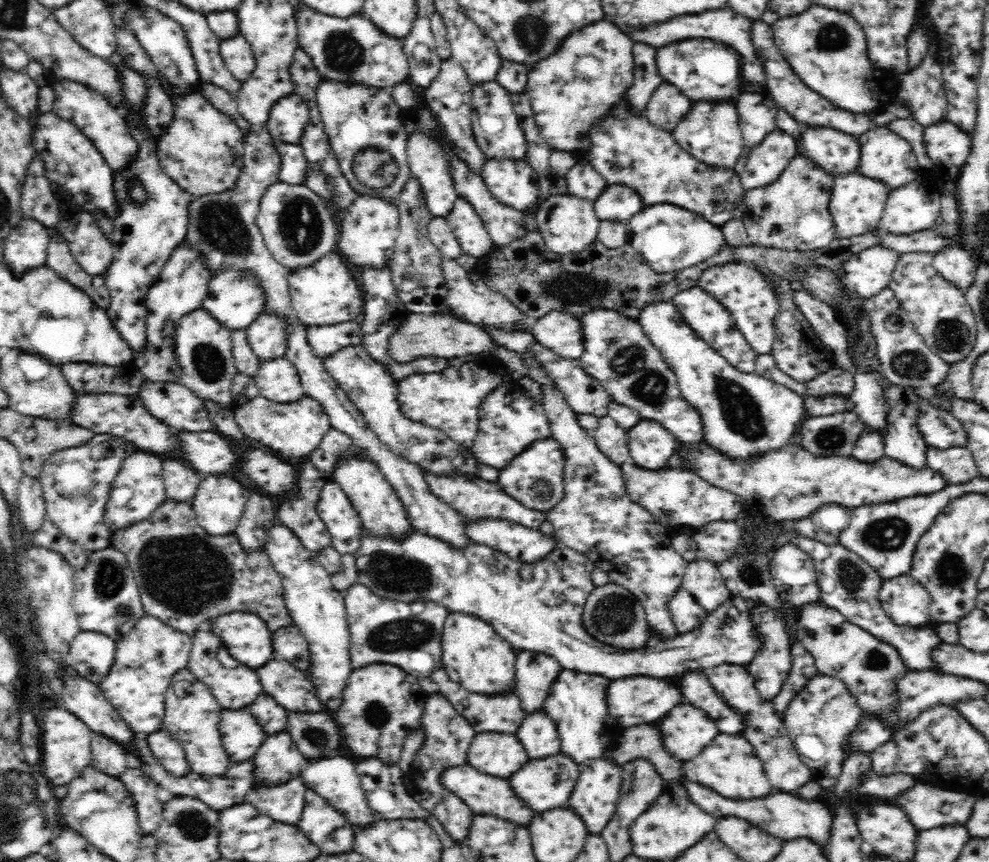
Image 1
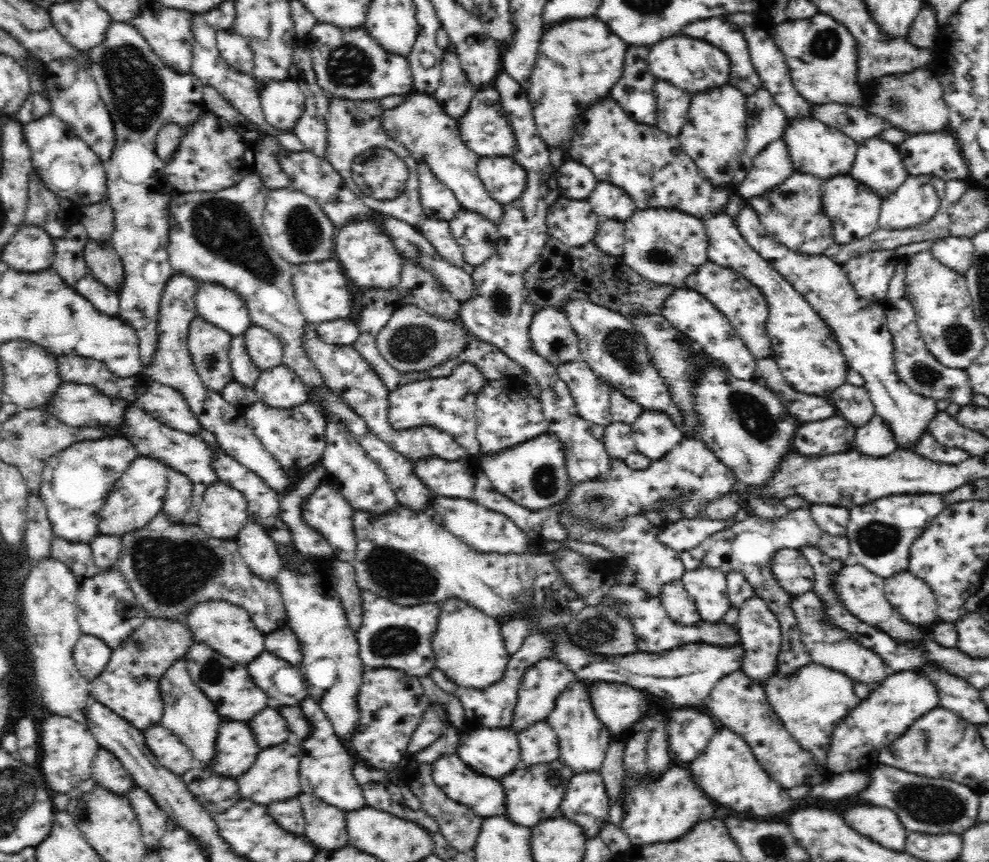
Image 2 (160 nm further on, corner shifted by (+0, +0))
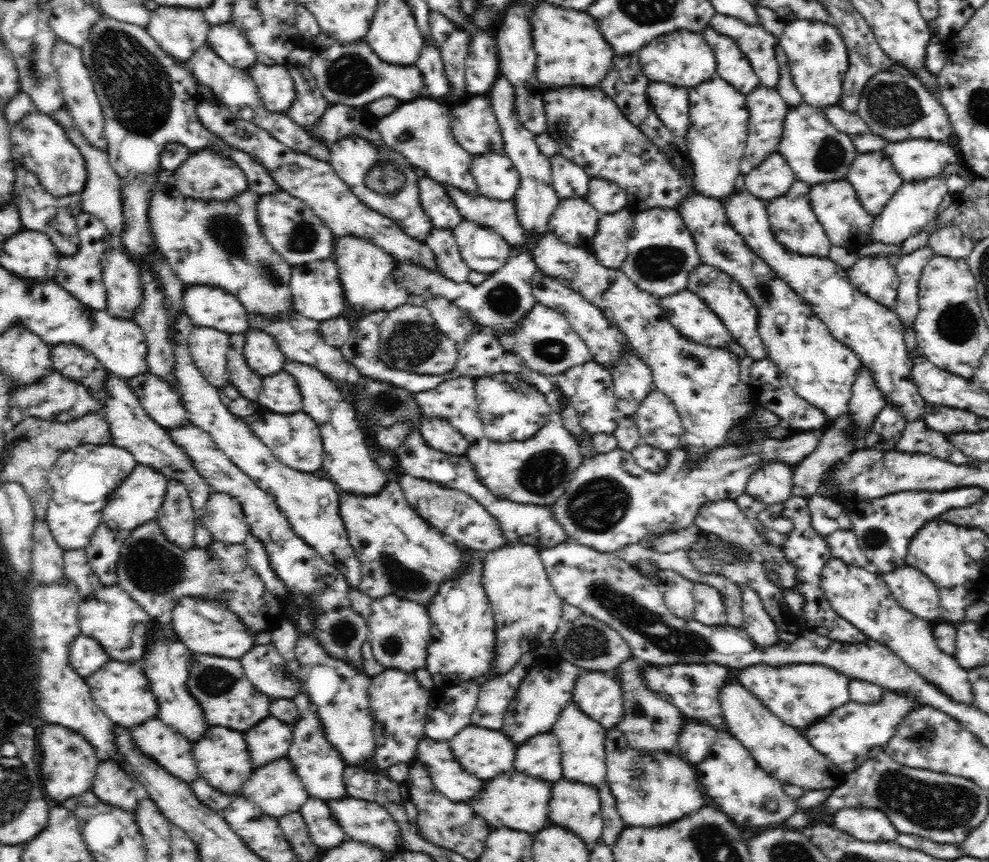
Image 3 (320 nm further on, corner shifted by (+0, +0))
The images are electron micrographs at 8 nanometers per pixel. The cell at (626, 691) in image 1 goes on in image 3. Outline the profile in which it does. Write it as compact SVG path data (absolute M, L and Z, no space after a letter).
M581 672L572 690L571 702L606 730L614 729L622 720L622 687L611 673Z

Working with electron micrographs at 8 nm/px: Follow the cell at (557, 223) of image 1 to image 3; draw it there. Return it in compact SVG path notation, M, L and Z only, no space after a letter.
M585 197L562 199L550 216L549 230L562 242L590 249L603 215Z

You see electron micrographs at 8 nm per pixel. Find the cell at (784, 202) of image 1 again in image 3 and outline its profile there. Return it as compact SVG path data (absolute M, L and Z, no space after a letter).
M796 180L786 194L767 202L770 228L776 240L790 253L805 257L826 258L829 256L832 244L812 210L810 197L808 197L809 192L810 185Z

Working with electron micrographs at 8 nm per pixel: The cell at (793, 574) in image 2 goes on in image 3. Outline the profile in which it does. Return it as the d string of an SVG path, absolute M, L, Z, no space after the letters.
M728 499L714 500L714 502L702 504L702 506L698 508L698 514L694 516L693 524L696 525L701 532L705 531L706 533L716 534L724 540L738 544L739 548L752 552L760 561L767 562L767 564L777 572L779 578L781 578L781 584L783 584L784 588L792 589L798 584L796 567L790 565L788 560L784 558L777 539L770 541L767 536L760 534L756 528L753 528L753 526L750 525L750 519L739 509L735 501Z

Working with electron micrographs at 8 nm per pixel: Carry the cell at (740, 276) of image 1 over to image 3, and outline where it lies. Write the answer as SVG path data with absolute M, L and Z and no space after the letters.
M700 264L690 273L687 291L697 294L710 307L726 329L754 361L768 358L768 353L758 331L758 312L748 294L735 282L729 274L712 266Z

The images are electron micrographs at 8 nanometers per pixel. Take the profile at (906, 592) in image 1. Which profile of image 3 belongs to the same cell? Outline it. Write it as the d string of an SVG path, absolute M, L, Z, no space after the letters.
M906 565L881 574L902 608L924 620L942 620L938 587L921 570Z

